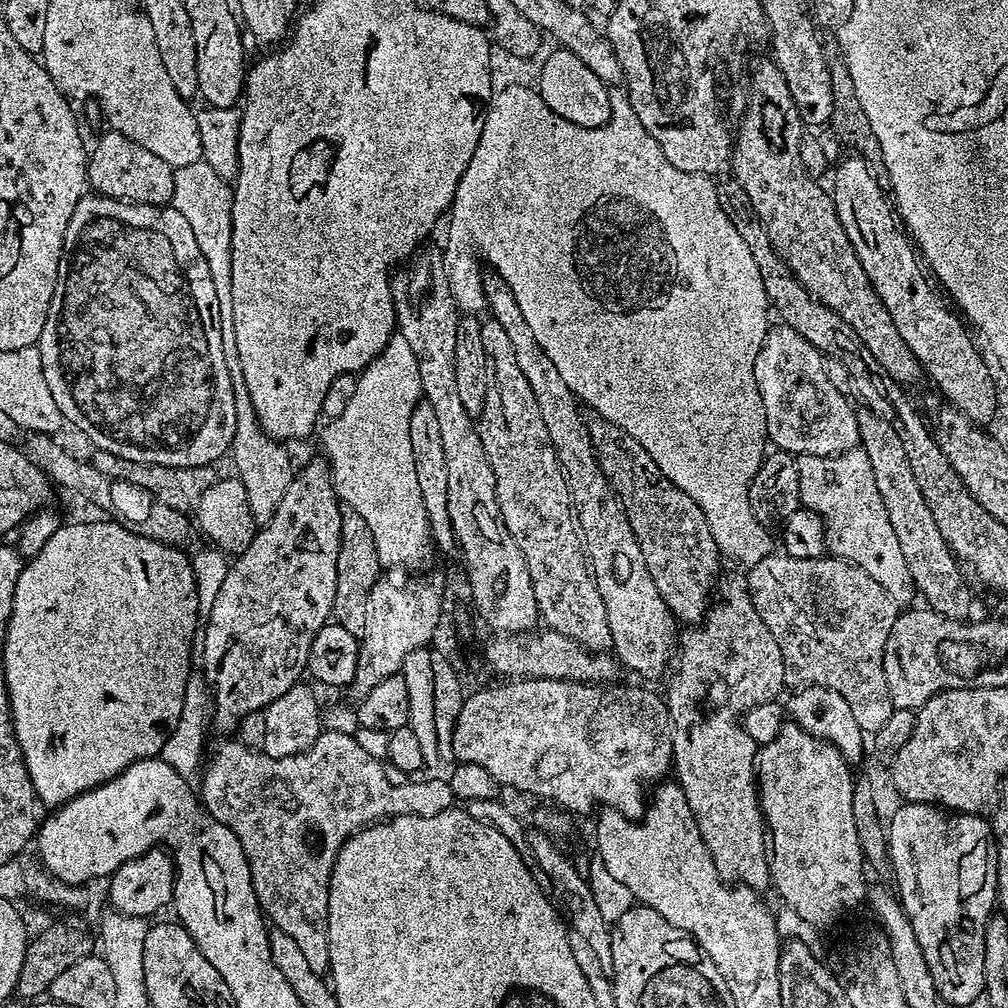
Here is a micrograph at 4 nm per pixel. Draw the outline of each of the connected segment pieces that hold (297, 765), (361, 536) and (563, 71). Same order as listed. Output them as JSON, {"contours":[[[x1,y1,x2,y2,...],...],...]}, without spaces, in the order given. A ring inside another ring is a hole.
{"contours":[[[331,730,321,731,320,737,314,742,314,746,310,746,305,752,299,752,293,756,267,756,263,750,253,750,241,744,239,739,228,738,225,744,220,744,216,748,216,753,212,756,212,761,208,764,208,769,204,772,204,792,202,791,202,800,209,812,216,820,221,820,228,828,234,830,234,834,240,842,246,854,246,858,250,862,250,874,254,882,254,890,257,898,260,899,260,907,265,917,270,918,271,923,277,929,286,934,290,934,290,938,294,938,294,942,298,942,298,947,302,950,302,954,306,957,306,962,310,962,310,970,321,974,329,971,328,959,330,958,330,950,328,949,328,882,332,874,333,857,340,850,342,838,347,838,354,832,360,831,361,828,379,821,381,818,391,818,397,815,396,796,388,789,388,776,384,773,384,768,379,759,371,756,356,741,355,735,350,732,333,732],[308,832,320,832,320,836,324,841,320,844,320,849,311,848,308,845]],[[345,511,342,516,342,530,340,531,336,597,332,607,332,616,337,625,346,626,346,630,357,634,363,633,364,629,368,627,370,592,374,590,376,580,381,575,382,565,368,523,360,516,359,511]],[[563,46,556,48,544,60,540,68,538,98,544,107,566,124,578,124,583,128,602,126,612,117,612,97,609,85,601,81,585,62]]]}

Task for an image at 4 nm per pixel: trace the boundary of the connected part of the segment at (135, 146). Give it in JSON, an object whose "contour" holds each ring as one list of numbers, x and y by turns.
{"contour":[[108,133,91,149,88,161,88,182,94,189,120,200,133,200,136,204,164,204,172,199,175,190,174,168,162,157,142,146,139,141,126,138,122,133]]}

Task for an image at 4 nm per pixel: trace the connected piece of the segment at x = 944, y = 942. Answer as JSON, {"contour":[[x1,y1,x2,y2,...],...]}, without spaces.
{"contour":[[932,802,905,803,897,810,896,821,886,828,900,903,918,934,918,946,926,954,941,1001,945,1005,972,1004,984,996,984,925,994,915,992,826,980,814,945,810]]}

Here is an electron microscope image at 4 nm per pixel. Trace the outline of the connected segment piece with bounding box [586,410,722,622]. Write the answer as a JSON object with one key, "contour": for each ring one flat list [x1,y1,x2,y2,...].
{"contour":[[597,410,589,411,586,419,588,422,588,429,590,430,590,438,596,447,596,456,600,460,602,470,611,479,612,486,616,489,616,495,620,497,622,506,630,518,630,526,634,530,634,534,640,540,640,545,642,546,642,558,646,558,646,566,650,570,650,578,654,578,654,586,658,586,658,594,662,594,662,598,668,603,668,608,672,611,673,617,679,618,681,621,683,621,682,619,688,620,684,622,703,621,710,607,708,591,711,590,712,579,715,578,716,571,718,571,720,568,720,555,722,555,722,549,712,533,712,524,710,522,706,522,704,508,702,506,698,506,698,502,692,498,686,490,682,490,679,484,676,484,674,481,672,481,671,476,667,476,667,474,665,474,664,470,658,466,656,459,648,453,648,445,643,444,635,432,627,428,623,428,623,426,616,423,611,416]]}

